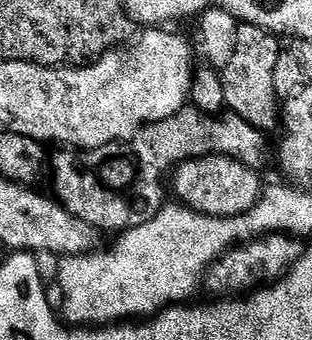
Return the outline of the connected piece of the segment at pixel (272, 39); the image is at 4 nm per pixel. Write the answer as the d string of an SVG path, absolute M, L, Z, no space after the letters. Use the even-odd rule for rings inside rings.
M240 23L236 27L234 53L230 58L230 63L226 63L222 70L226 91L225 106L235 116L241 117L243 121L261 131L269 131L268 129L274 128L275 125L277 128L278 125L278 98L274 91L274 66L281 52L282 45L275 33L268 33L262 27Z

